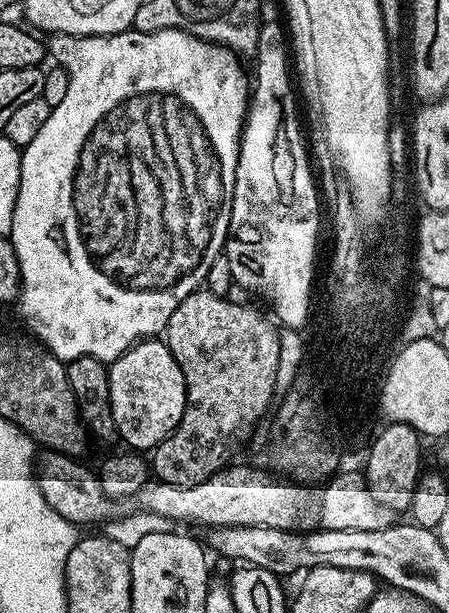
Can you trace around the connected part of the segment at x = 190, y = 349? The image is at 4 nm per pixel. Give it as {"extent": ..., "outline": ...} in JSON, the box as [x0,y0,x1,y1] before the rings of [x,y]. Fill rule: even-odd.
{"extent":[151,291,280,488],"outline":[[[198,291],[187,295],[187,299],[183,299],[183,303],[175,307],[175,311],[171,311],[163,340],[183,371],[185,410],[175,431],[152,450],[151,473],[157,481],[189,488],[211,479],[230,464],[229,456],[240,443],[241,436],[265,412],[264,417],[270,412],[277,388],[276,368],[279,367],[280,339],[278,330],[273,330],[274,322],[253,308],[252,304],[231,303],[219,294]]]}

